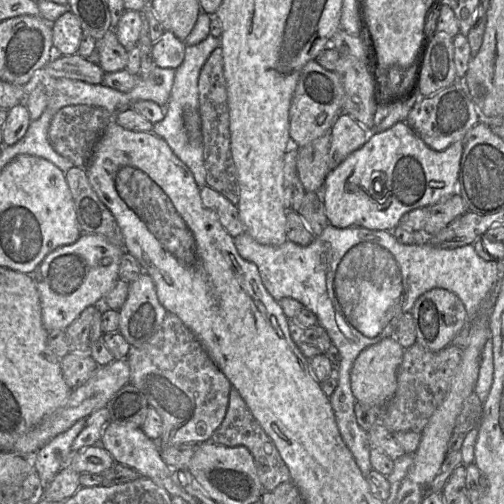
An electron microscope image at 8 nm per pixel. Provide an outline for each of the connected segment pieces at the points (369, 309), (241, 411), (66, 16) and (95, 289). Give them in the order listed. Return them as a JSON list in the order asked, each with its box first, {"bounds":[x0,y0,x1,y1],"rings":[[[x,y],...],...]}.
[{"bounds":[234,224,499,475],"rings":[[[329,224],[323,232],[316,236],[313,242],[308,246],[300,246],[298,244],[295,244],[292,241],[287,240],[284,244],[280,246],[270,246],[270,245],[263,245],[258,242],[256,242],[249,234],[243,233],[236,237],[234,237],[234,244],[235,247],[240,254],[242,258],[245,260],[254,263],[258,270],[260,277],[262,279],[262,282],[269,292],[269,294],[277,301],[284,297],[290,297],[293,298],[300,303],[303,304],[303,306],[309,310],[311,310],[318,319],[318,325],[322,326],[327,334],[329,335],[332,344],[339,350],[341,360],[340,364],[337,368],[338,370],[338,384],[332,395],[329,396],[329,400],[332,406],[332,409],[334,411],[336,423],[340,432],[340,435],[351,451],[359,469],[361,472],[365,475],[369,471],[373,470],[371,462],[370,462],[370,452],[372,449],[372,446],[369,441],[368,432],[364,430],[357,422],[355,411],[354,411],[354,405],[356,402],[356,398],[353,395],[352,389],[351,389],[351,381],[350,381],[350,372],[352,369],[352,366],[354,364],[354,361],[358,357],[358,355],[368,346],[371,346],[373,344],[378,343],[382,339],[386,337],[391,337],[396,323],[399,320],[399,318],[406,312],[411,312],[416,300],[425,292],[433,289],[433,288],[443,288],[447,289],[453,293],[455,293],[463,302],[468,319],[474,319],[478,310],[480,309],[483,301],[486,299],[488,294],[491,292],[491,290],[495,287],[497,282],[499,281],[499,264],[495,261],[486,261],[483,258],[481,258],[474,246],[472,244],[464,245],[461,247],[456,248],[437,248],[434,247],[428,243],[425,244],[401,244],[399,243],[396,238],[394,237],[393,233],[391,231],[385,231],[385,230],[370,230],[363,227],[347,227],[347,228],[336,228],[333,225]]]},{"bounds":[211,386,291,492],"rings":[[[232,386],[225,417],[212,434],[211,442],[227,447],[244,446],[252,454],[260,482],[265,492],[273,491],[278,485],[291,480],[290,472],[281,458],[274,442],[255,419],[239,392]]]},{"bounds":[51,10,83,56],"rings":[[[71,10],[61,15],[51,25],[54,54],[61,56],[77,54],[83,30],[79,19]]]},{"bounds":[30,234,124,330],"rings":[[[82,234],[70,245],[65,245],[50,252],[40,265],[30,274],[39,293],[42,322],[48,330],[65,330],[89,306],[101,305],[103,298],[119,280],[119,265],[124,247],[110,243],[104,236]]]}]

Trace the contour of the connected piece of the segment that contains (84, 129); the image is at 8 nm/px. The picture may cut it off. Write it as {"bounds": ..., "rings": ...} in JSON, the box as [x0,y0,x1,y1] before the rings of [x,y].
{"bounds":[48,106,114,169],"rings":[[[66,106],[55,114],[50,123],[48,131],[50,144],[58,154],[69,159],[75,167],[86,169],[97,142],[114,119],[114,115],[104,108],[96,106]]]}

